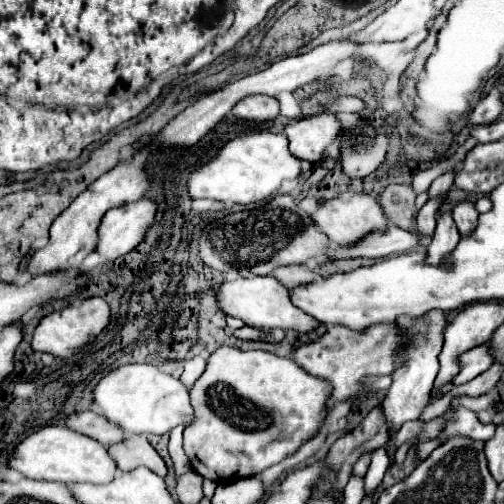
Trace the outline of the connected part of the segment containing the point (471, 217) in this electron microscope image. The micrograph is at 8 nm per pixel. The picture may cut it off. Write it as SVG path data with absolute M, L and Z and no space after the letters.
M461 202L457 208L453 208L453 220L457 224L457 230L461 236L469 236L477 228L477 210L473 202Z

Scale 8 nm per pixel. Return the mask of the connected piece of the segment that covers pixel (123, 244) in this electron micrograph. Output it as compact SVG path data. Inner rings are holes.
M151 198L111 208L99 226L97 252L109 260L115 260L137 248L147 230L153 226L155 212L157 202Z

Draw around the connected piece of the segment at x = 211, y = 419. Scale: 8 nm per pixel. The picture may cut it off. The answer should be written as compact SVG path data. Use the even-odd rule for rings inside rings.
M221 346L209 356L207 370L193 384L191 396L197 420L183 432L185 454L197 474L223 484L263 472L317 436L329 410L331 384L307 374L291 358ZM273 442L283 442L279 452L263 452Z

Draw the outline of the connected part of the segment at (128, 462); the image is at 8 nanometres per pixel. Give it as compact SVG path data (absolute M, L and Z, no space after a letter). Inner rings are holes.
M129 436L125 438L125 442L111 446L109 452L113 454L113 458L117 454L117 464L121 470L133 470L137 466L147 466L155 474L161 474L161 476L167 474L167 466L163 458L155 452L155 448L147 442L145 436ZM115 448L119 450L115 452Z

